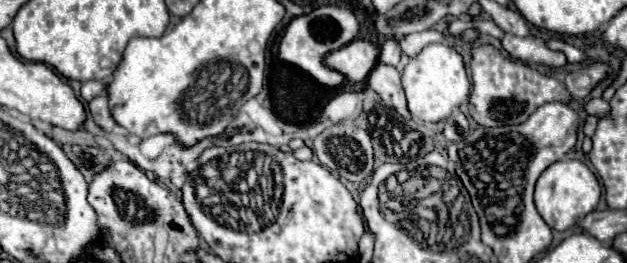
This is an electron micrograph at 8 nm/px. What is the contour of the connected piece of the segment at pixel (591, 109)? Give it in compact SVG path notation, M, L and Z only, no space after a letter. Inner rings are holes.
M588 99L584 103L580 103L584 107L584 111L588 115L598 115L598 117L604 117L608 111L610 111L610 105L604 101L604 99Z

